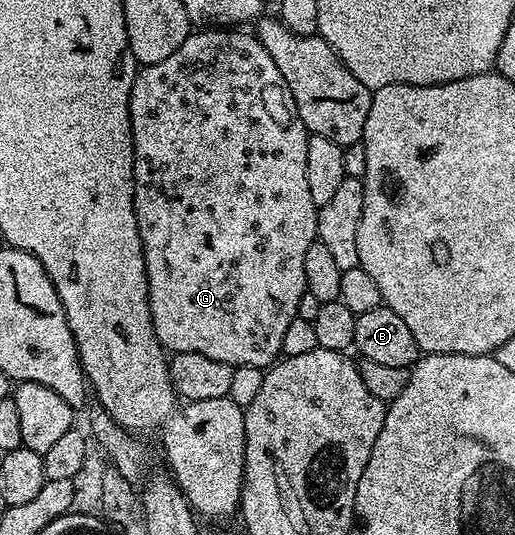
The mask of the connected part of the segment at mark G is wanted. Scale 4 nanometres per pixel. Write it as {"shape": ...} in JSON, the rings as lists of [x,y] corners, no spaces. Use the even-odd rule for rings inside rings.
{"shape":[[[200,28],[189,33],[186,40],[166,60],[143,67],[137,73],[128,114],[132,117],[132,147],[134,148],[134,212],[144,249],[144,263],[148,277],[148,303],[152,317],[152,331],[165,351],[172,354],[198,352],[222,364],[259,366],[267,368],[281,357],[282,339],[298,312],[298,300],[307,291],[306,271],[303,268],[310,244],[317,241],[317,207],[310,197],[310,183],[306,180],[306,152],[308,130],[293,109],[292,93],[278,72],[278,64],[270,52],[251,33],[240,34],[236,28]]]}

